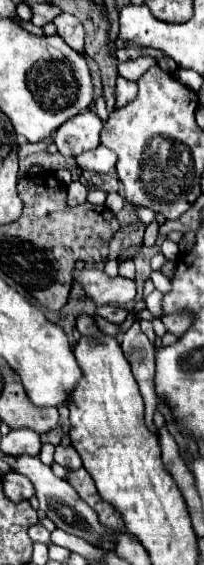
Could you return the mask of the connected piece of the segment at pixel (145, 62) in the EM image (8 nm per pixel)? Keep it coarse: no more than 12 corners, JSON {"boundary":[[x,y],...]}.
{"boundary":[[140,57],[120,62],[118,72],[128,80],[137,81],[156,59]]}

